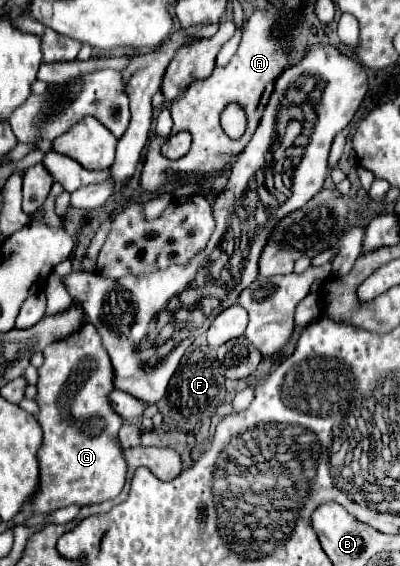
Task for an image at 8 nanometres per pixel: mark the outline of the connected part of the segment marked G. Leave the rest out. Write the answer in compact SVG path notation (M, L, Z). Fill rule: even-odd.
M90 323L44 351L36 389L38 413L34 417L44 431L44 441L38 449L38 491L34 491L26 505L34 513L48 515L68 505L86 507L114 499L122 491L126 477L126 463L118 441L122 419L108 405L112 365L98 331Z

